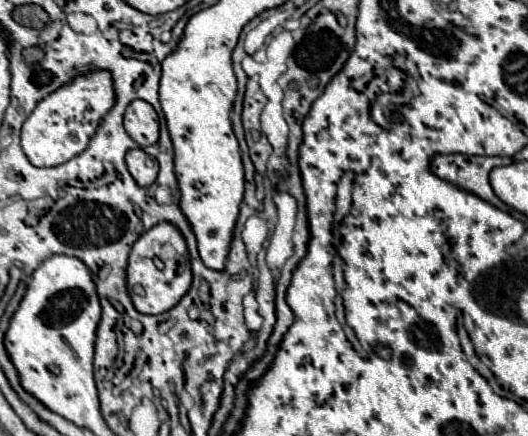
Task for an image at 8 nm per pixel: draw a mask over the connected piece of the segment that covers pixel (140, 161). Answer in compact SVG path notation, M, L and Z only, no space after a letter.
M143 149L129 151L127 157L125 157L125 163L127 163L129 173L133 175L133 179L141 187L147 187L147 185L155 183L157 173L159 173L159 163L157 163L157 159L147 155Z

